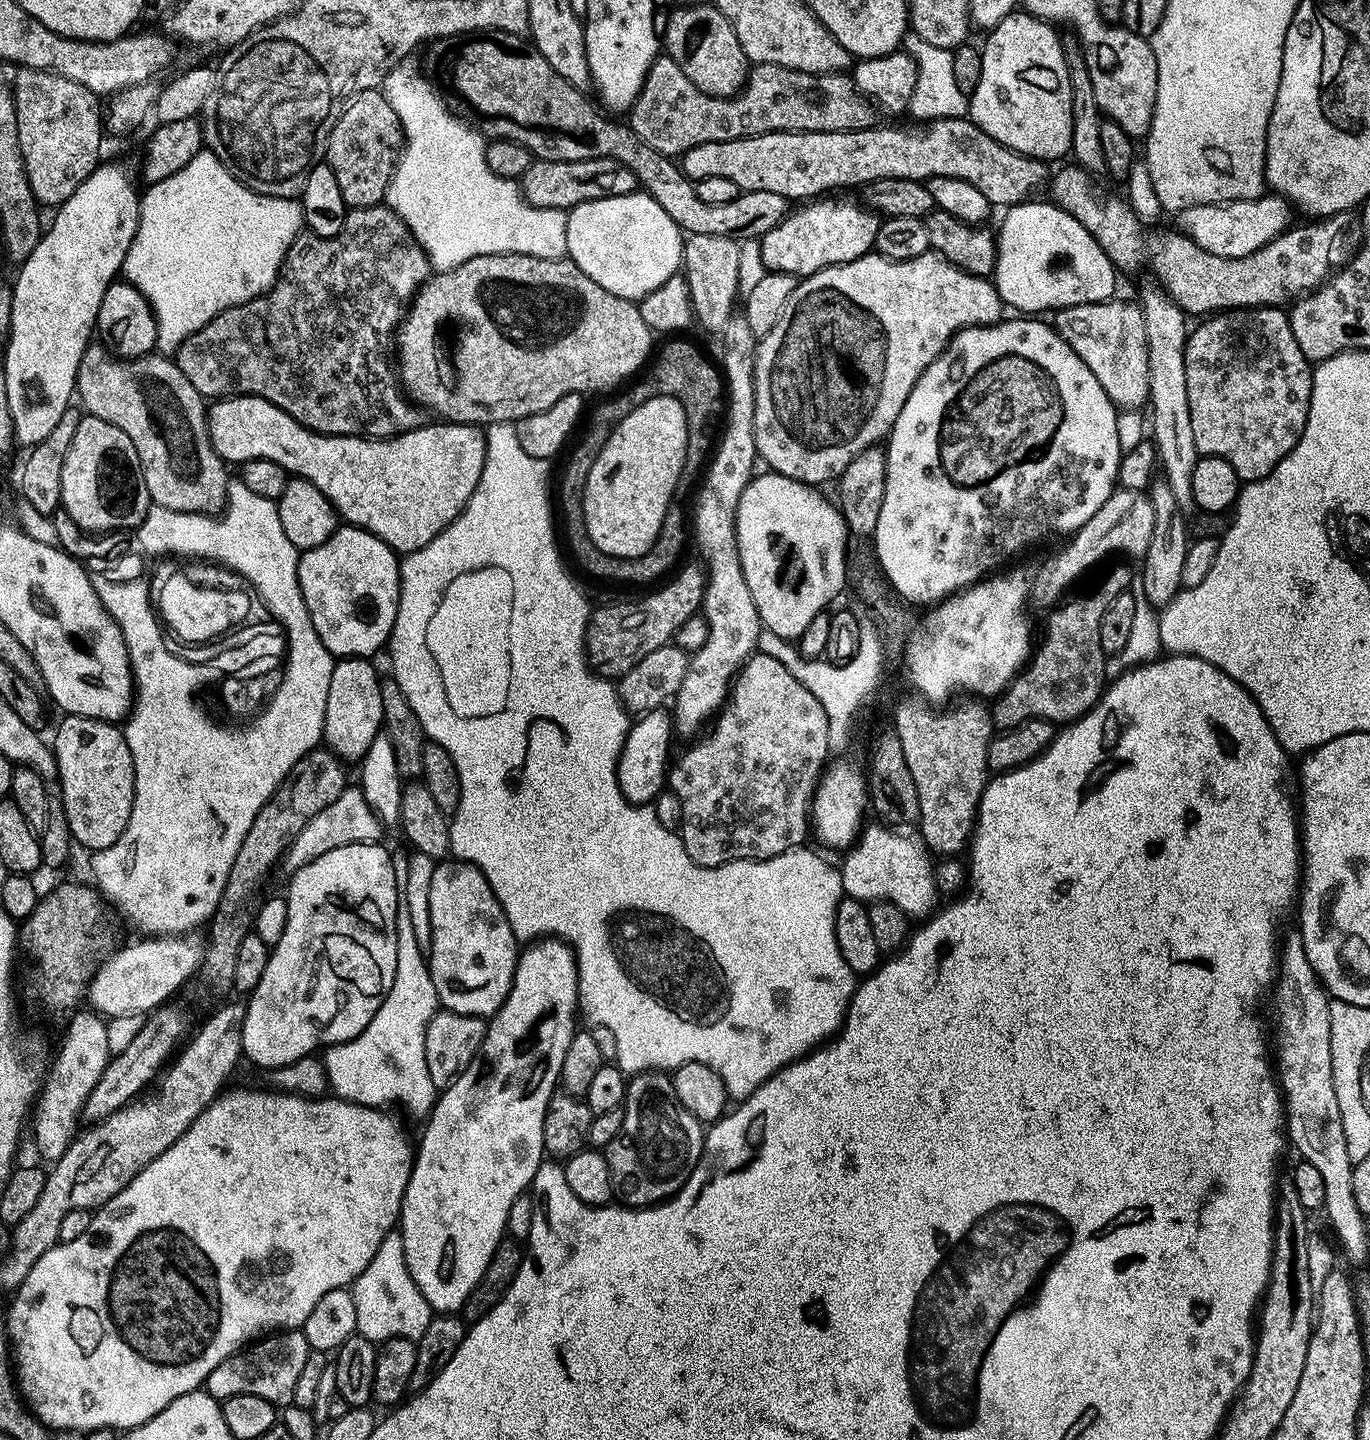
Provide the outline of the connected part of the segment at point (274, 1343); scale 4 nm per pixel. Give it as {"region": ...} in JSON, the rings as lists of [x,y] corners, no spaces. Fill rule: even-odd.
{"region":[[[280,1330],[265,1335],[218,1362],[218,1366],[210,1370],[206,1390],[221,1402],[234,1394],[255,1394],[257,1398],[266,1398],[266,1402],[277,1406],[291,1405],[294,1386],[306,1367],[309,1355],[310,1347],[302,1330]]]}

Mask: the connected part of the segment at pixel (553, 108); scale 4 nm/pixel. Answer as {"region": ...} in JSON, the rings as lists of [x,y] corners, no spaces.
{"region":[[[496,29],[473,32],[437,40],[430,49],[432,61],[428,64],[427,75],[433,81],[440,80],[439,91],[444,103],[448,105],[449,112],[453,112],[468,127],[475,128],[488,140],[509,140],[516,142],[518,146],[526,146],[526,150],[537,160],[582,162],[586,158],[614,158],[636,175],[639,187],[652,196],[654,202],[658,202],[658,206],[662,206],[662,210],[666,210],[666,214],[674,218],[681,232],[688,236],[718,234],[721,238],[734,238],[741,242],[752,239],[755,241],[790,215],[788,199],[782,194],[773,194],[771,190],[741,192],[738,198],[730,202],[702,202],[702,198],[698,198],[695,183],[680,171],[673,157],[663,156],[658,150],[646,146],[646,142],[642,142],[642,138],[634,134],[631,126],[624,122],[619,124],[616,121],[619,119],[609,118],[595,103],[592,105],[584,97],[585,93],[566,82],[566,78],[562,78],[562,74],[558,74],[558,70],[554,70],[554,66],[546,62],[546,58],[542,58],[535,44],[523,35]]]}

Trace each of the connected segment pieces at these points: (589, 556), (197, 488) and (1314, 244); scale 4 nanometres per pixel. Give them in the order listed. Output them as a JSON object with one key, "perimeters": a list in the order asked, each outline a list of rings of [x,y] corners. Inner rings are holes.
{"perimeters":[[[[591,416],[586,420],[588,429],[580,440],[580,445],[572,452],[572,457],[564,464],[564,473],[560,476],[560,504],[564,507],[564,520],[568,523],[568,544],[576,555],[576,560],[592,576],[600,580],[617,580],[620,584],[652,584],[659,576],[667,577],[677,567],[676,559],[684,552],[684,536],[680,532],[665,530],[661,532],[658,543],[652,551],[636,560],[623,560],[617,556],[606,554],[594,546],[584,525],[584,487],[590,474],[590,466],[594,466],[594,458],[606,446],[610,434],[616,428],[616,416]],[[672,568],[672,569],[671,569]],[[669,571],[669,572],[668,572]],[[668,572],[668,573],[667,573]]],[[[92,342],[82,354],[78,366],[75,395],[80,398],[79,407],[87,415],[102,418],[130,434],[134,450],[138,450],[138,462],[146,478],[146,490],[153,505],[171,512],[198,512],[201,514],[219,514],[228,502],[229,469],[226,462],[212,448],[206,419],[206,400],[201,396],[182,370],[178,370],[175,359],[164,354],[139,356],[137,360],[122,360],[113,356],[103,344]]],[[[1069,163],[1069,168],[1060,168],[1051,173],[1050,188],[1052,184],[1051,203],[1057,204],[1066,214],[1078,218],[1082,226],[1086,226],[1089,234],[1102,246],[1106,258],[1121,273],[1136,272],[1139,268],[1144,268],[1148,264],[1148,259],[1152,256],[1152,272],[1157,276],[1159,287],[1168,293],[1168,297],[1179,307],[1184,309],[1185,313],[1204,312],[1200,314],[1216,314],[1221,310],[1243,310],[1245,308],[1279,308],[1281,306],[1291,305],[1300,299],[1301,296],[1307,296],[1320,287],[1334,271],[1334,266],[1340,266],[1345,263],[1348,252],[1348,240],[1344,235],[1348,232],[1348,227],[1353,227],[1354,216],[1351,211],[1339,212],[1336,216],[1325,216],[1323,218],[1313,219],[1311,222],[1304,222],[1301,228],[1295,226],[1275,236],[1269,244],[1262,246],[1258,252],[1227,260],[1218,258],[1218,254],[1210,254],[1202,250],[1183,232],[1173,231],[1173,236],[1164,236],[1160,240],[1160,245],[1152,252],[1152,240],[1147,236],[1145,225],[1141,224],[1140,219],[1134,214],[1134,210],[1128,205],[1127,199],[1116,196],[1100,196],[1096,189],[1093,173],[1081,168],[1079,164]]]]}

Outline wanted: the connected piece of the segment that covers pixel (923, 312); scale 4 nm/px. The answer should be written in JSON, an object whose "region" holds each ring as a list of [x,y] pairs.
{"region":[[[929,250],[923,252],[918,258],[913,260],[887,260],[885,256],[879,254],[869,254],[860,256],[856,260],[851,260],[848,264],[835,264],[833,268],[823,268],[821,272],[816,272],[812,276],[805,276],[797,283],[794,294],[790,294],[790,298],[786,302],[786,306],[782,310],[782,314],[778,314],[778,323],[775,324],[774,330],[770,330],[770,334],[759,337],[756,355],[754,357],[754,442],[756,443],[756,455],[761,461],[768,463],[767,467],[771,471],[776,472],[780,476],[786,478],[794,478],[803,484],[813,486],[824,486],[827,480],[831,482],[839,481],[841,474],[846,470],[846,466],[850,466],[850,462],[854,462],[854,458],[858,458],[858,454],[862,454],[862,450],[879,445],[891,433],[894,422],[898,418],[898,414],[902,414],[902,406],[906,406],[906,398],[910,398],[910,390],[914,390],[914,386],[918,382],[918,378],[926,370],[926,366],[930,366],[930,362],[934,362],[940,357],[944,347],[947,346],[949,340],[956,335],[962,328],[970,328],[974,324],[994,324],[1001,319],[1002,301],[1000,295],[996,293],[996,285],[991,279],[983,276],[971,276],[969,272],[963,272],[958,266],[951,264],[946,258],[936,255],[935,252]]]}

